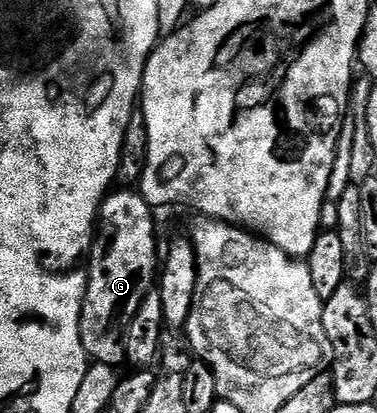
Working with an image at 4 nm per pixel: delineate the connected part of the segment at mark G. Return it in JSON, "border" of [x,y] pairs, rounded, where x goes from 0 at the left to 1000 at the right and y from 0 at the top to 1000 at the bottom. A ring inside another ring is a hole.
{"border":[[[366,460],[294,462],[271,487],[265,521],[255,535],[265,559],[255,571],[255,588],[233,613],[239,649],[228,671],[228,719],[212,760],[212,818],[241,874],[265,881],[313,886],[334,872],[334,838],[329,816],[334,792],[350,780],[361,751],[382,731],[395,707],[411,705],[414,680],[424,668],[424,610],[419,620],[419,571],[408,564],[411,516],[398,492]]]}

